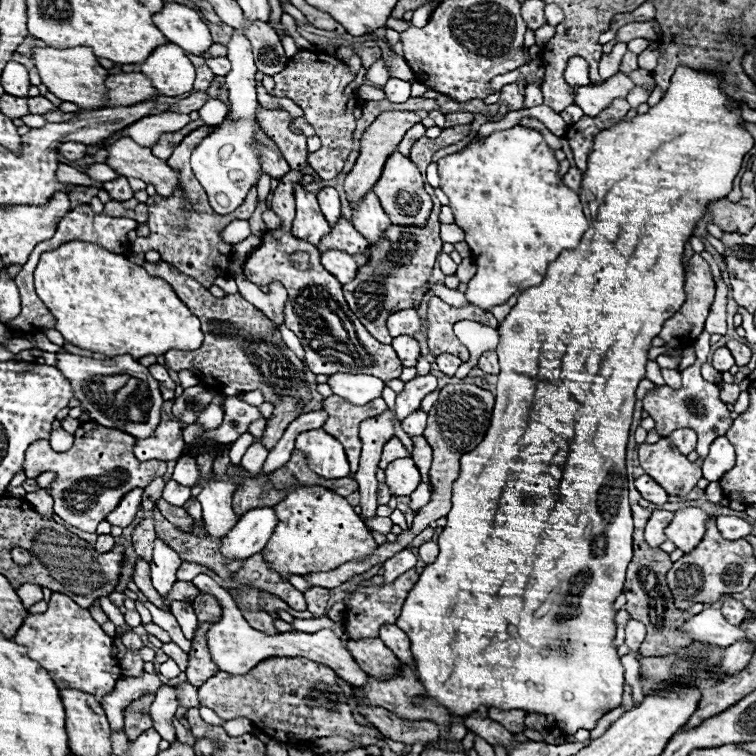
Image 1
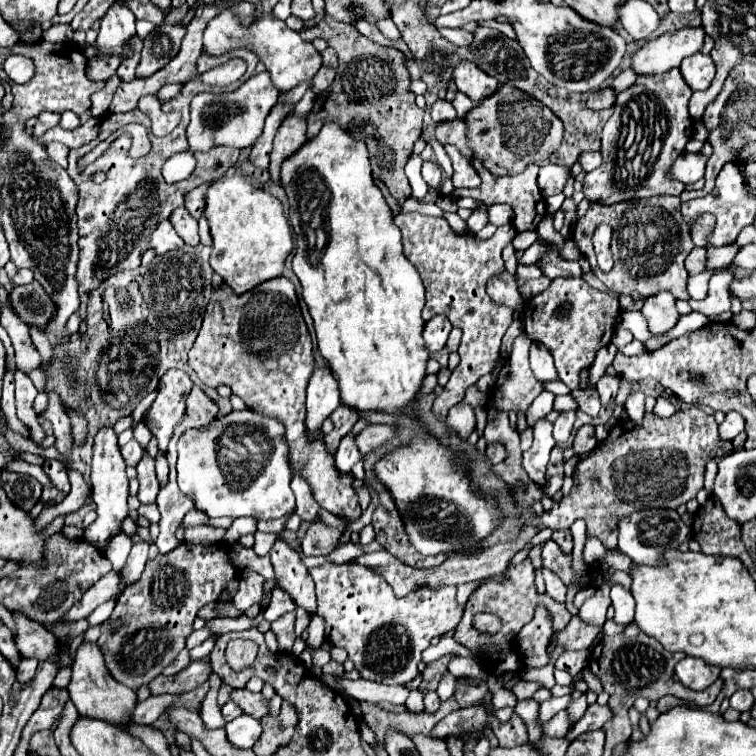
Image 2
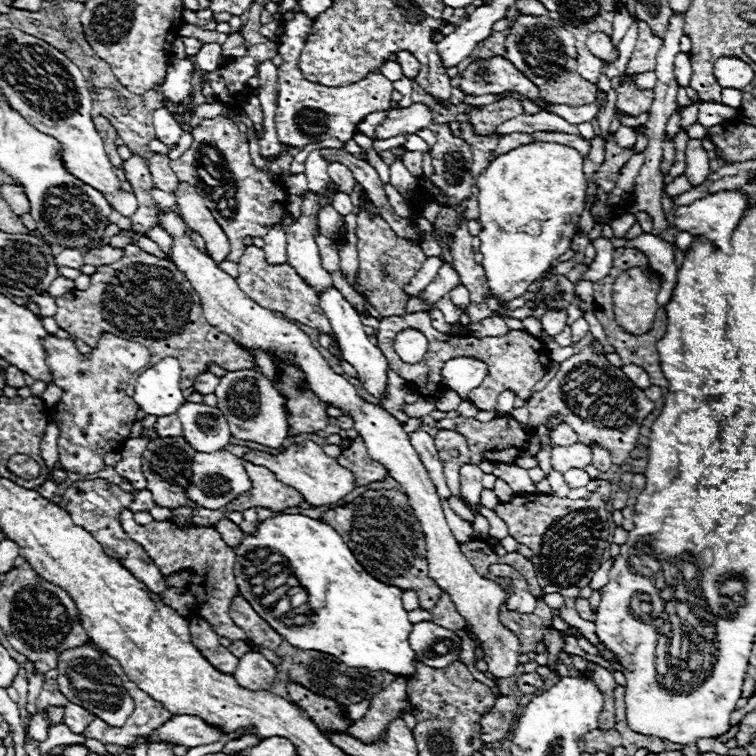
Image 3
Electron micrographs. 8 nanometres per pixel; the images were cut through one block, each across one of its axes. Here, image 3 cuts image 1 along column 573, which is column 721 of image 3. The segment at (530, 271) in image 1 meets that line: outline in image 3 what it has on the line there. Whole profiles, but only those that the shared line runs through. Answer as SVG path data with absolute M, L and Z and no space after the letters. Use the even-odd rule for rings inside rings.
M742 188L722 190L722 192L716 192L716 194L708 194L706 198L694 200L692 204L678 206L674 210L674 226L682 232L690 232L692 236L700 236L700 238L712 242L714 246L718 246L726 252L728 240L730 240L734 228L740 224L746 210L748 210L748 196Z

